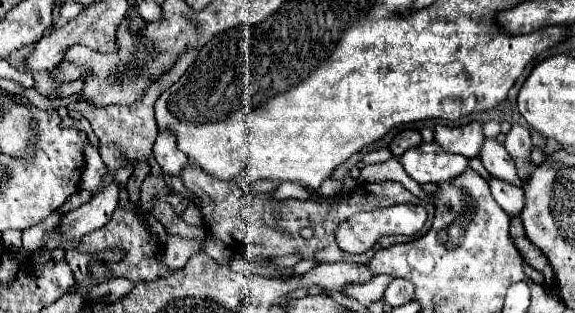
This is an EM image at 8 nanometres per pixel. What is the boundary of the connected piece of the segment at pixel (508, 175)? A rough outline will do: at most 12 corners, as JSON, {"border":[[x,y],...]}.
{"border":[[495,139],[479,159],[491,177],[521,187],[515,161]]}

